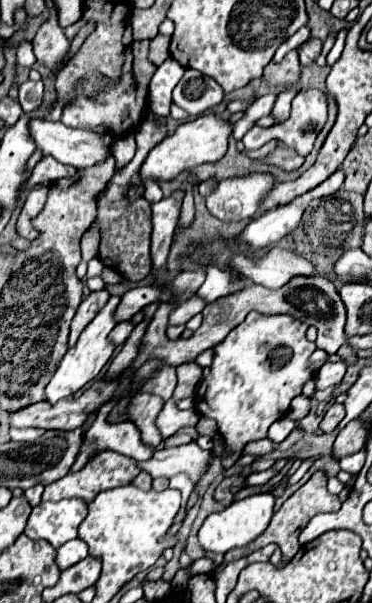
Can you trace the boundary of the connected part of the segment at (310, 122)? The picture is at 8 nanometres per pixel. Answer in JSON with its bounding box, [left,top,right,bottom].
[242,90,327,156]

